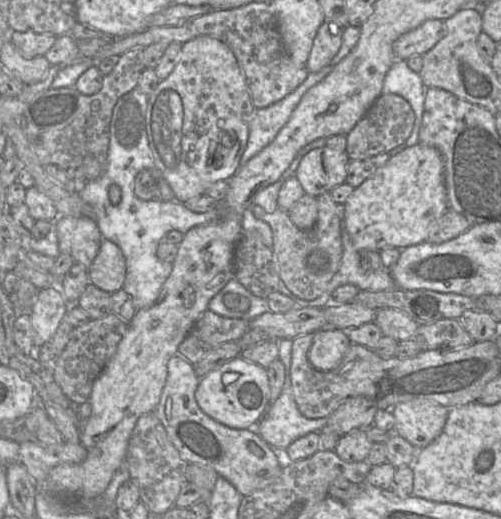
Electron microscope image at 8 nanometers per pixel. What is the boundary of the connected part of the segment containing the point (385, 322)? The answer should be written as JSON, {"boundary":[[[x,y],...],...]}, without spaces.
{"boundary":[[[392,308],[377,309],[373,322],[381,329],[384,336],[397,341],[411,340],[419,327],[405,312]]]}

